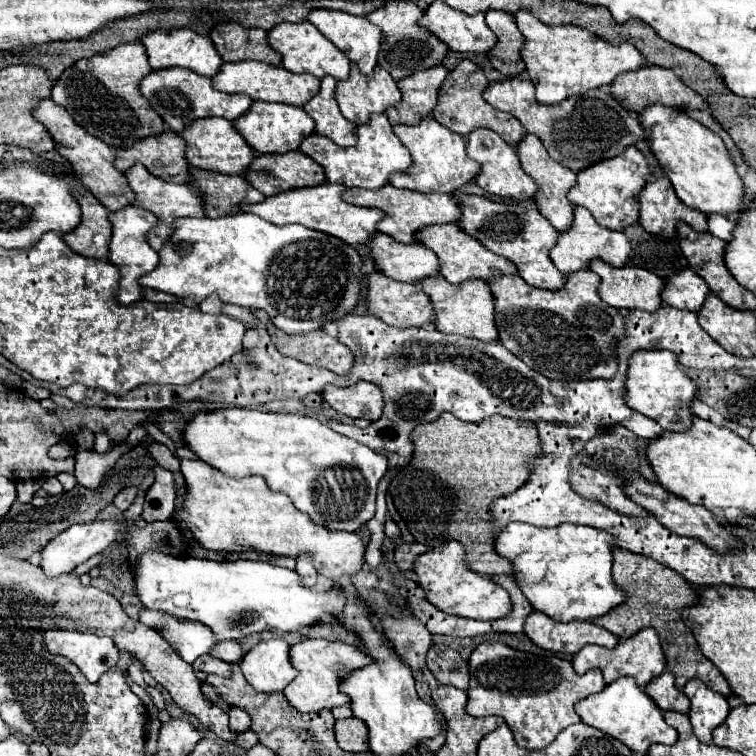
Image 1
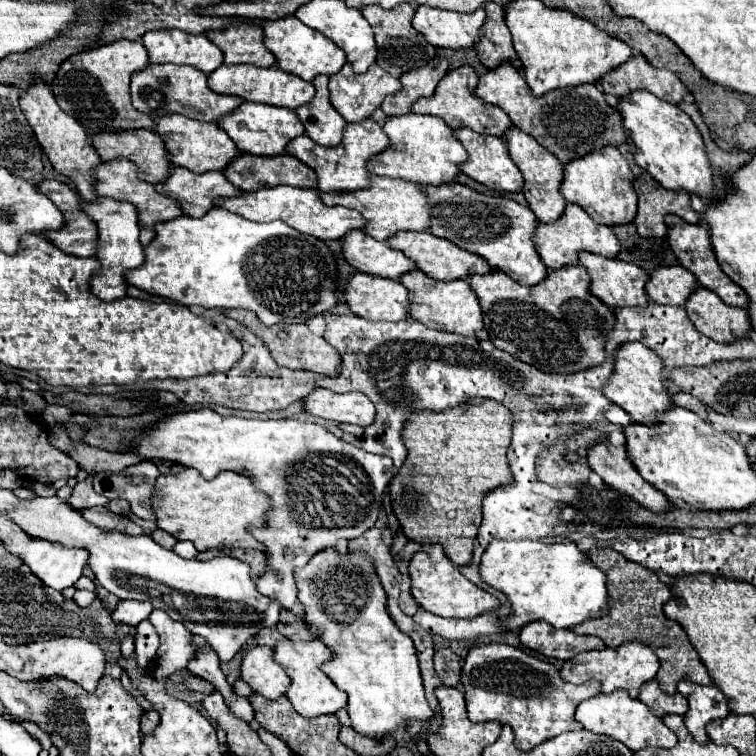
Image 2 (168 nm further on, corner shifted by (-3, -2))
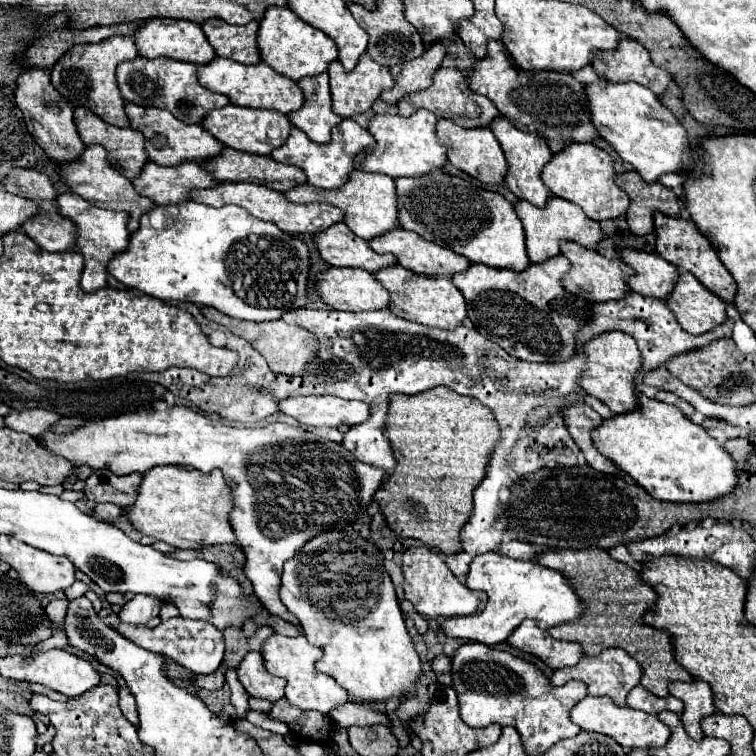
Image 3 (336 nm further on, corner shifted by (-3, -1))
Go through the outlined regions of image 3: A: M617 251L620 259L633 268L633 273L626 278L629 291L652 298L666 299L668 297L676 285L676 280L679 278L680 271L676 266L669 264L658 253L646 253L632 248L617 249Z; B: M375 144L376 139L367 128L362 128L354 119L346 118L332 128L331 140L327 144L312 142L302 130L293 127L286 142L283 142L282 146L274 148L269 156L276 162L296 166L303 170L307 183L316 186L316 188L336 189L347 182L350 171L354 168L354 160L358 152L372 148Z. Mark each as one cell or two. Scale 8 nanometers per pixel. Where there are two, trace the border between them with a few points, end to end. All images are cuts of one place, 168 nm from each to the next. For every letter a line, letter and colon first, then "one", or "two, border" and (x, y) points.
A: one
B: one

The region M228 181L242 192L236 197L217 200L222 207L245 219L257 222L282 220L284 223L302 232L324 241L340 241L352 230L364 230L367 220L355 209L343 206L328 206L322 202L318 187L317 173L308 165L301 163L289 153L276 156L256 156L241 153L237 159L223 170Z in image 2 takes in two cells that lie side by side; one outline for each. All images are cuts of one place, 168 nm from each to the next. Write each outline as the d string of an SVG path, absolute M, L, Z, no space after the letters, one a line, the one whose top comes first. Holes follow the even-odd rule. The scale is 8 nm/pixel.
M241 153L237 159L228 164L228 167L224 168L223 173L232 185L247 193L276 186L291 186L299 189L316 189L318 187L317 173L289 153L276 156Z
M291 186L265 187L250 193L242 192L236 197L217 200L217 207L222 207L245 219L257 222L272 222L282 220L284 223L302 232L305 235L312 235L324 241L340 241L346 233L352 230L364 230L367 220L355 209L348 209L343 206L328 206L322 202L320 190L299 189Z

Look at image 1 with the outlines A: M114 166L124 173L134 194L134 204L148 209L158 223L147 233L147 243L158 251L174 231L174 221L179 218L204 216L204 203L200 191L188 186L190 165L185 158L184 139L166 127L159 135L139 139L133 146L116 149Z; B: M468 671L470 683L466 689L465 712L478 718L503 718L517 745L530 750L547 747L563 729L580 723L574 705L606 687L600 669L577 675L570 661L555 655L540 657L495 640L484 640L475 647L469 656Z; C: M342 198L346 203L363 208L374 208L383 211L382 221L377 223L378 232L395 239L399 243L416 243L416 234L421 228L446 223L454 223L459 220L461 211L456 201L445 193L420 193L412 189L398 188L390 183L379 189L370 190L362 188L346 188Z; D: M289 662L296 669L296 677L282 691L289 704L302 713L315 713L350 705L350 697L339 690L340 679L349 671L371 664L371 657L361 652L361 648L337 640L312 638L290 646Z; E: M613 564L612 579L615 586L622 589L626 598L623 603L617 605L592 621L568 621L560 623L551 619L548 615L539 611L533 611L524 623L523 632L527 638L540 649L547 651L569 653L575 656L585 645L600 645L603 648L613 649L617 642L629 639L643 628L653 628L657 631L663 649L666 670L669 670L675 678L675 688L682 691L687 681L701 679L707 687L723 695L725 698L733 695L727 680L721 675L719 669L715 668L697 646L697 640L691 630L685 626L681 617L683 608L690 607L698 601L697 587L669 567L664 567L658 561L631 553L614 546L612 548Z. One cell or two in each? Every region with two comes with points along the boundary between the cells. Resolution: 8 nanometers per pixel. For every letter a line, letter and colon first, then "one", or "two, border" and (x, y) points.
A: two, border (124, 174), (135, 162), (138, 162), (155, 176), (169, 182), (187, 184)
B: one
C: one
D: one
E: two, border (591, 621), (603, 626), (620, 639)

